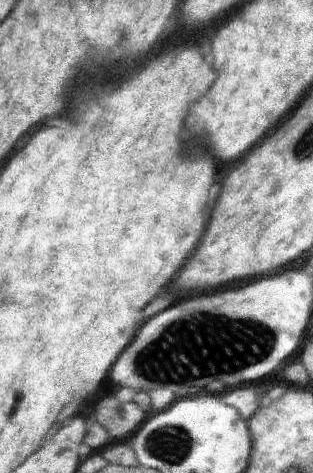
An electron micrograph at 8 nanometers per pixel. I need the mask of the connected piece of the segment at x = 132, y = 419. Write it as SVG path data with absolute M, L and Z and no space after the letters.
M109 396L96 404L93 420L109 432L113 441L122 441L131 438L147 417L138 404L120 402Z

